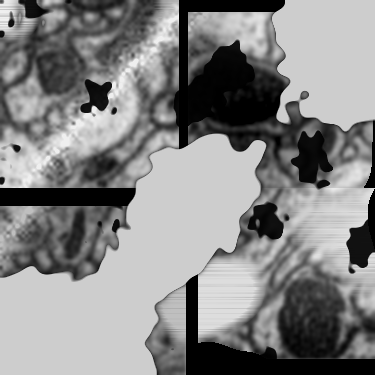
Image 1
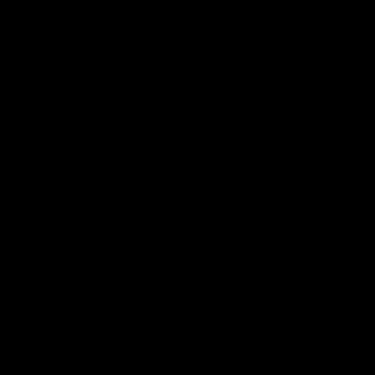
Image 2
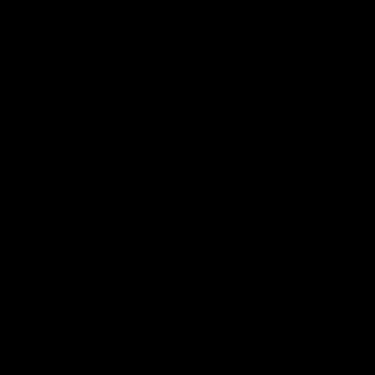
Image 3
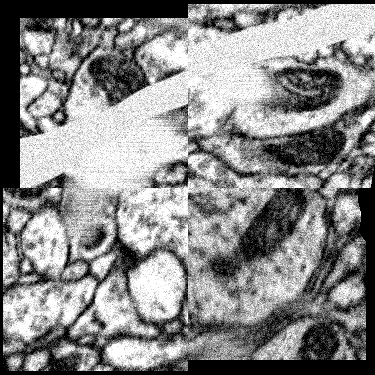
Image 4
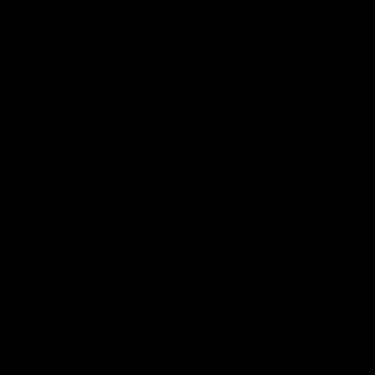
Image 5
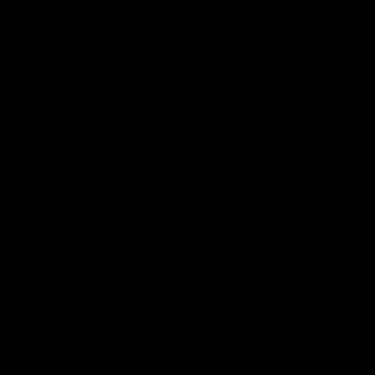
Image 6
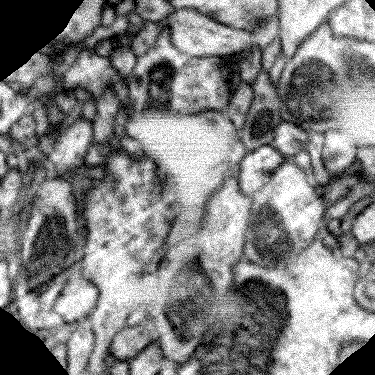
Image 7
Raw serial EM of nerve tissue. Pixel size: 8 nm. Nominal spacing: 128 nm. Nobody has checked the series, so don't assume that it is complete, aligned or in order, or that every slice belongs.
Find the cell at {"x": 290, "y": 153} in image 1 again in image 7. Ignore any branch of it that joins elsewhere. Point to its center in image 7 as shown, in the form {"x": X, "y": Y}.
{"x": 79, "y": 343}

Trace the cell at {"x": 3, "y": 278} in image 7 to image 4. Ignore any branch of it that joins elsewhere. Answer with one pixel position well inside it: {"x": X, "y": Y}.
{"x": 352, "y": 291}

